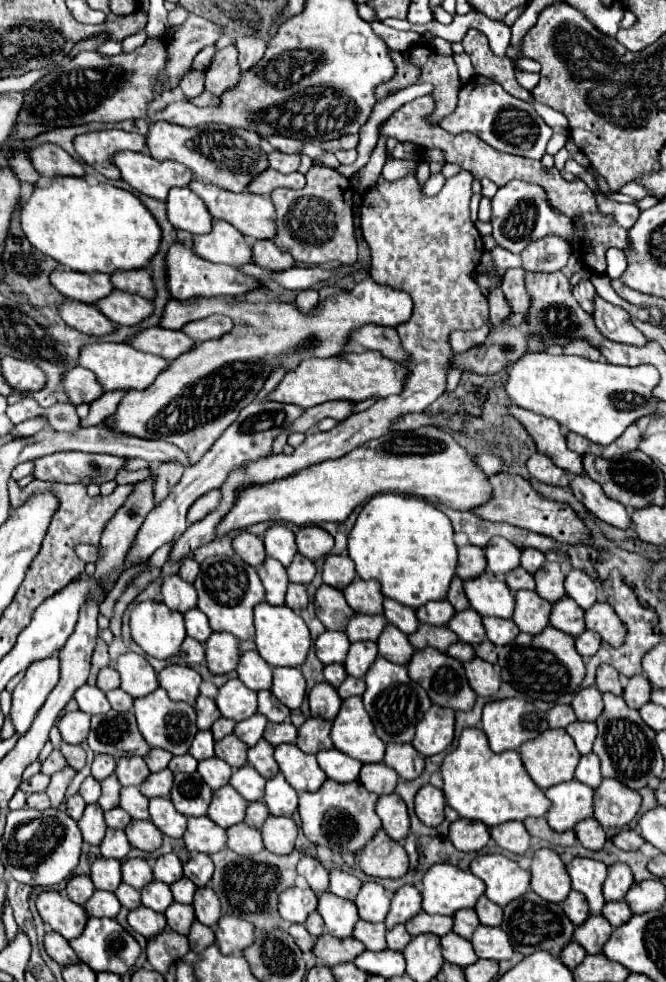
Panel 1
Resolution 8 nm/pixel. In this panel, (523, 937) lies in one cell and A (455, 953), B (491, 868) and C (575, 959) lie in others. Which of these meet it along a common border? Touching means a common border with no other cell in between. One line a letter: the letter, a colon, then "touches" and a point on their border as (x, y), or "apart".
A: apart
B: touches (516, 897)
C: touches (564, 947)

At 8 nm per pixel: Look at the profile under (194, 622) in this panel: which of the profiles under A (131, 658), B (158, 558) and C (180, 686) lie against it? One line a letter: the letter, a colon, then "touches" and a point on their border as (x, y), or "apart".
A: apart
B: apart
C: apart

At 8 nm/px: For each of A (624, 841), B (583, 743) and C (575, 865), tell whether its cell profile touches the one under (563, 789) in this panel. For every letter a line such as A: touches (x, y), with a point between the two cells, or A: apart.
A: apart
B: apart
C: apart

